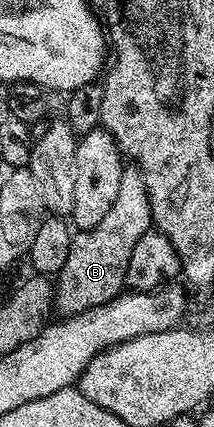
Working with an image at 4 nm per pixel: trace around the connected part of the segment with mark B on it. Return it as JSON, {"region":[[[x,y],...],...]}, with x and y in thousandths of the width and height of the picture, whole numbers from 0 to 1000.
{"region":[[[584,389],[570,424],[551,433],[551,461],[514,480],[495,508],[416,541],[360,539],[336,553],[308,621],[252,653],[252,719],[285,740],[360,738],[402,724],[444,724],[505,710],[584,679],[589,621],[607,621],[607,593],[645,574],[645,555],[715,529],[710,492],[664,424],[631,389]]]}

